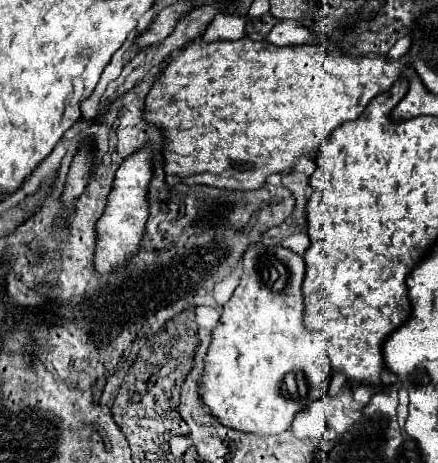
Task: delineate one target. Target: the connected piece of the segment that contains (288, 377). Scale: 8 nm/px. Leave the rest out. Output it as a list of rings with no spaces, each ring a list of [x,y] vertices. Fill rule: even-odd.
[[[250,245],[244,253],[244,275],[234,295],[222,309],[220,323],[212,331],[212,343],[206,355],[202,377],[202,401],[214,417],[234,429],[244,429],[260,435],[286,431],[292,419],[308,403],[320,399],[330,383],[332,369],[328,355],[318,347],[316,333],[308,333],[302,325],[302,279],[304,261],[298,253],[282,245]]]

